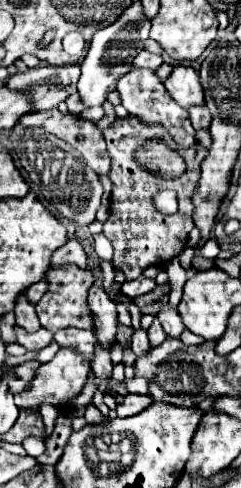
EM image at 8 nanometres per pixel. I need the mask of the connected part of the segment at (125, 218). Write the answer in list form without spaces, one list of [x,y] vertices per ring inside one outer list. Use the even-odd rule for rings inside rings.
[[[118,119],[104,131],[104,139],[108,143],[108,153],[112,157],[110,181],[112,181],[112,197],[110,197],[110,219],[104,223],[104,235],[110,239],[114,247],[114,267],[118,267],[126,279],[138,279],[142,271],[150,265],[164,265],[168,259],[174,259],[188,241],[188,233],[194,229],[192,223],[192,193],[196,181],[200,177],[200,163],[206,157],[206,147],[194,143],[188,149],[180,149],[180,155],[186,159],[186,173],[176,181],[162,181],[146,171],[142,171],[134,159],[134,121]],[[132,123],[132,125],[130,125]],[[160,189],[174,189],[178,193],[180,209],[176,215],[162,215],[154,209],[152,197]]]

